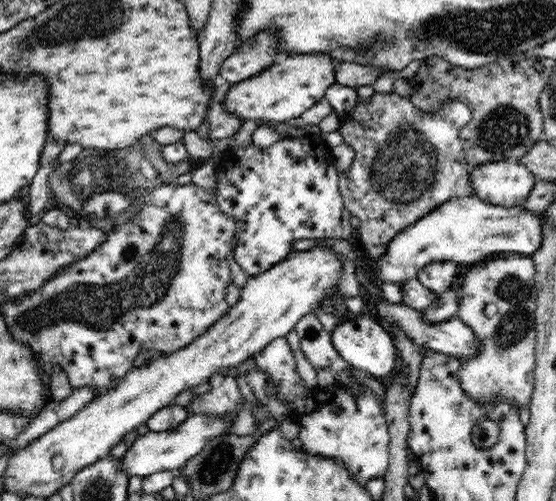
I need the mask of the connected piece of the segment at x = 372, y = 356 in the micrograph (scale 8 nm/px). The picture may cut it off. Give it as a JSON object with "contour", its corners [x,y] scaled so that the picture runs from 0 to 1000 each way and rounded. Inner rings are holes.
{"contour":[[[638,627],[621,639],[613,639],[594,665],[603,699],[626,721],[629,731],[664,743],[669,750],[700,750],[710,743],[710,719],[714,719],[714,693],[709,675],[700,671],[700,659],[689,659],[667,633]]]}

